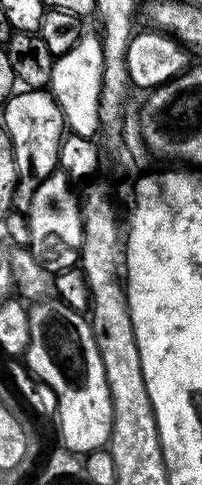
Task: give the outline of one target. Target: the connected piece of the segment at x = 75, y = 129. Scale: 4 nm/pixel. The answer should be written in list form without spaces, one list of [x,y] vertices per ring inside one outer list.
[[[81,34],[70,50],[59,56],[52,65],[52,77],[50,80],[50,94],[60,107],[60,112],[64,115],[67,130],[74,135],[80,135],[83,139],[92,139],[95,131],[102,127],[102,96],[100,93],[100,78],[104,68],[104,49],[102,39],[99,34]]]

